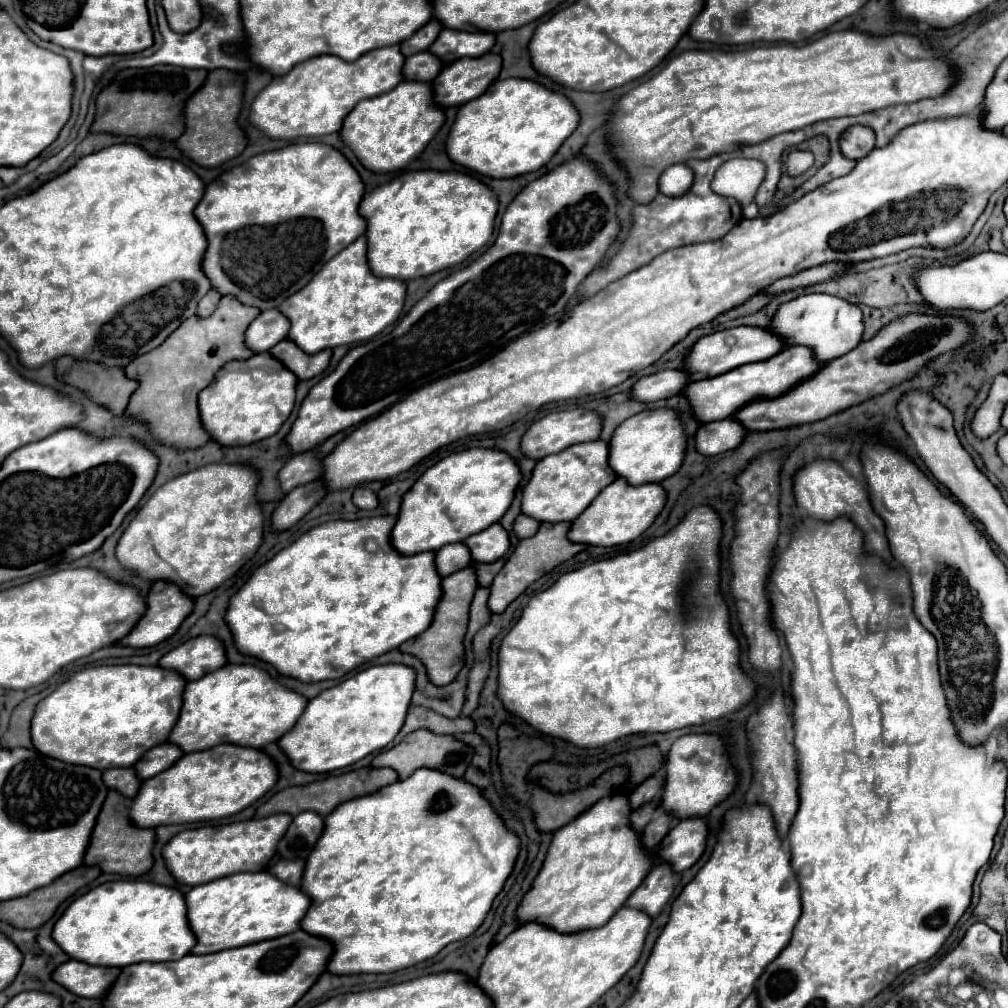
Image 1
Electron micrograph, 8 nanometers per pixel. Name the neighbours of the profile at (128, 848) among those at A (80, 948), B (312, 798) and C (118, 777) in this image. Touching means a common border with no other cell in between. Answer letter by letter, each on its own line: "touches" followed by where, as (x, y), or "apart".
A: touches (131, 877)
B: apart
C: touches (121, 793)

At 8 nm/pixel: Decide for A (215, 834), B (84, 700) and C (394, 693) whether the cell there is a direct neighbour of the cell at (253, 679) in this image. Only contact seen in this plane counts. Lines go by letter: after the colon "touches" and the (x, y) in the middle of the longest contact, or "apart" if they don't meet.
A: apart
B: touches (181, 698)
C: touches (294, 723)

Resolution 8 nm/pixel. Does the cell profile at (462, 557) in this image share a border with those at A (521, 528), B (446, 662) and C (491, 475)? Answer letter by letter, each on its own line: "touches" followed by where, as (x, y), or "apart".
A: apart
B: touches (456, 571)
C: touches (449, 543)

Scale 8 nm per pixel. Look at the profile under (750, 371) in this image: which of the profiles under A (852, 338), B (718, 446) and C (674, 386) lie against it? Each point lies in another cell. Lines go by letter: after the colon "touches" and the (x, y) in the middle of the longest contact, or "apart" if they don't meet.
A: touches (809, 349)
B: touches (716, 419)
C: touches (685, 386)

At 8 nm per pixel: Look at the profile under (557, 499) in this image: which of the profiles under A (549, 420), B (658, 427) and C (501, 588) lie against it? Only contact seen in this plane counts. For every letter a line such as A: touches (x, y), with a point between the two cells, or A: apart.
A: touches (567, 447)
B: touches (607, 461)
C: touches (555, 523)

